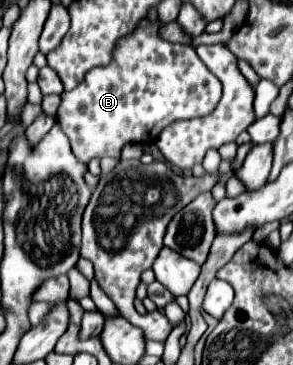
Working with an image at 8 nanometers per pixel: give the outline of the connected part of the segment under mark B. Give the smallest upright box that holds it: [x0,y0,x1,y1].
[55,18,221,164]

